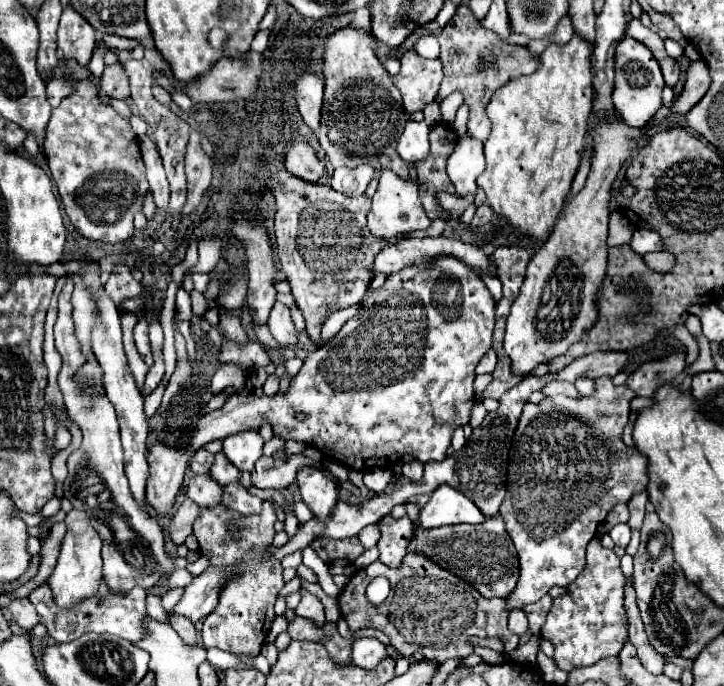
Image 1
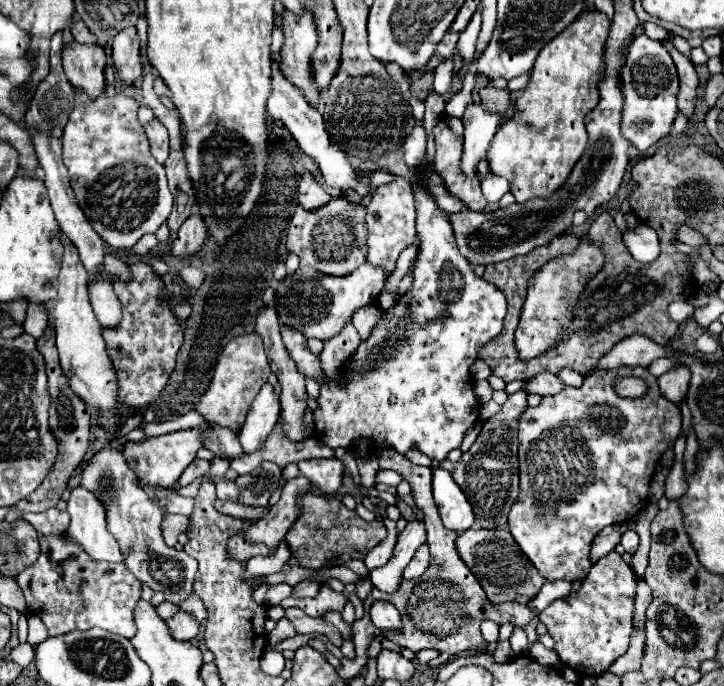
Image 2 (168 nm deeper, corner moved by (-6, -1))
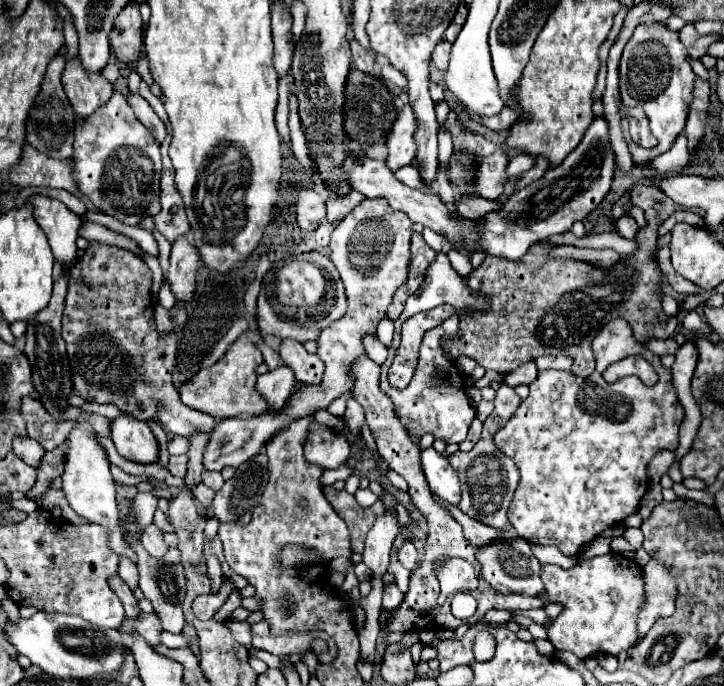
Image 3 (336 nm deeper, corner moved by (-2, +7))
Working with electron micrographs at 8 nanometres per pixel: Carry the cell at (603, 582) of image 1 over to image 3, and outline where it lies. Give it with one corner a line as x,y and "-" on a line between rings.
608,552
564,570
560,566
542,566
542,582
550,602
564,606
562,614
548,630
548,640
556,650
574,652
578,658
620,654
636,642
636,614
644,600
644,578
640,566
618,554

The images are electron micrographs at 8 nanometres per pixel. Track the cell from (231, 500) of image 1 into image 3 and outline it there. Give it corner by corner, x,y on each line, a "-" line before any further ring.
204,470
202,472
202,482
212,488
212,490
220,490
224,486
224,478
220,472
210,472
210,470

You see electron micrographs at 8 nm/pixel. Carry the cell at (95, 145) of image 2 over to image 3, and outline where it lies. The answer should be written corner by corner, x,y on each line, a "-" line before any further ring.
114,92
112,98
86,118
76,118
74,126
74,154
72,154
72,178
78,184
80,194
96,206
96,212
110,214
128,226
138,226
146,216
160,212
160,144
138,122
128,98

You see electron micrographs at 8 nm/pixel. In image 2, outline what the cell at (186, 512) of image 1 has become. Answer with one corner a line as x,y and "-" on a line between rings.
164,514
164,520
160,524
162,530
162,538
168,546
174,546
178,542
178,534
182,530
186,530
188,526
188,518
186,516
172,516
172,514

